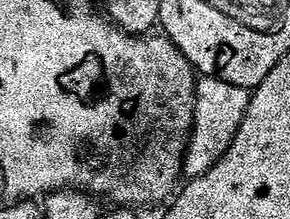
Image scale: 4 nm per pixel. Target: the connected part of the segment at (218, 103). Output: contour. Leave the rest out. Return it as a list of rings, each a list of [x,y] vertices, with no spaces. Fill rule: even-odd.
[[[207,77],[197,82],[194,130],[186,148],[186,167],[189,167],[191,176],[204,175],[211,171],[212,167],[227,154],[236,140],[251,100],[252,91],[249,88],[230,85],[221,79]]]

